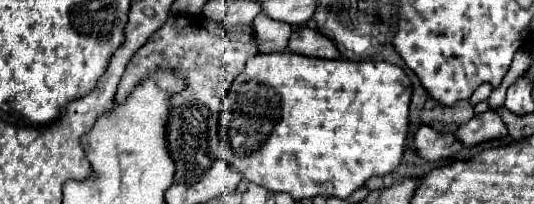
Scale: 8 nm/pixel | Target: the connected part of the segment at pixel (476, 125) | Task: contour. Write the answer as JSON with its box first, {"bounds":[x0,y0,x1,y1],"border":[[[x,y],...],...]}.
{"bounds":[457,110,507,146],"border":[[[487,110],[483,114],[473,116],[467,124],[457,128],[457,138],[465,144],[465,146],[473,146],[485,140],[495,140],[495,138],[507,138],[507,126],[503,124],[503,120],[493,112]]]}

